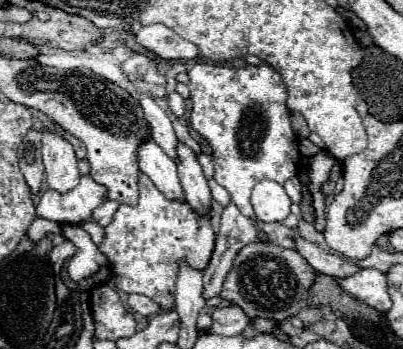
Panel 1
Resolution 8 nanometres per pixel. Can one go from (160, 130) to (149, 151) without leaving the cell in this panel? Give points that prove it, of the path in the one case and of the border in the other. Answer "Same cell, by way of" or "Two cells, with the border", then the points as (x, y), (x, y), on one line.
Two cells, with the border (150, 138), (173, 161), (178, 162)

